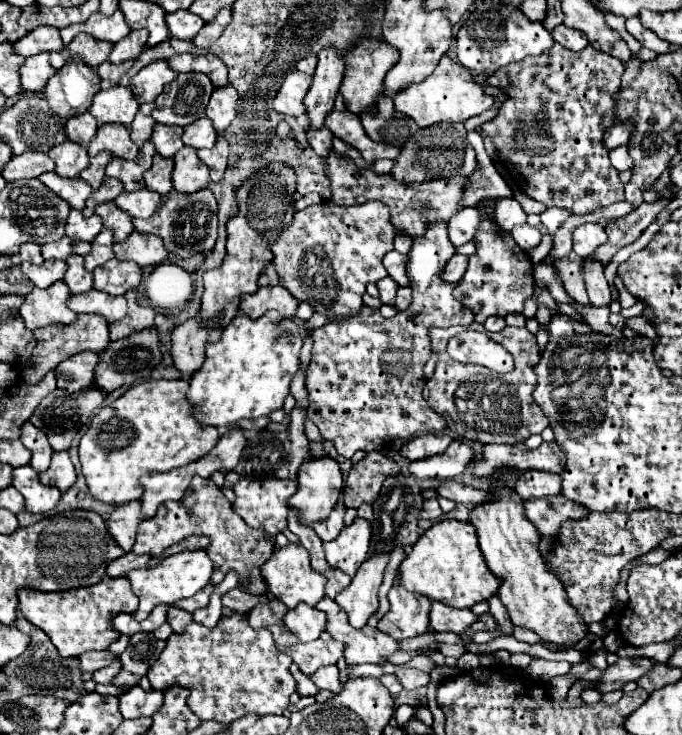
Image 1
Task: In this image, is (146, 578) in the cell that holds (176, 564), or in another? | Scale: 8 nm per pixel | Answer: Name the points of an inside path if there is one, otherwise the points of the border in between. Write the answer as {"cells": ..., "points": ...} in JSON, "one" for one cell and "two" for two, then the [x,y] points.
{"cells":"one","points":[[161,570]]}

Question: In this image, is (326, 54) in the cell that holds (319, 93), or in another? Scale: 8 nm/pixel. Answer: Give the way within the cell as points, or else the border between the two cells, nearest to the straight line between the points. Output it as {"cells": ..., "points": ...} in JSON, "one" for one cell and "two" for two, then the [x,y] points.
{"cells":"one","points":[[331,73]]}

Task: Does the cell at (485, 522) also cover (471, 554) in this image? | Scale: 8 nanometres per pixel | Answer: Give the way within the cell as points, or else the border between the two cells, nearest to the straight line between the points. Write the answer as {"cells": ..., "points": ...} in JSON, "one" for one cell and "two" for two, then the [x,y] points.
{"cells":"two","points":[[470,522],[476,527],[479,545],[489,569],[502,580],[497,594]]}

